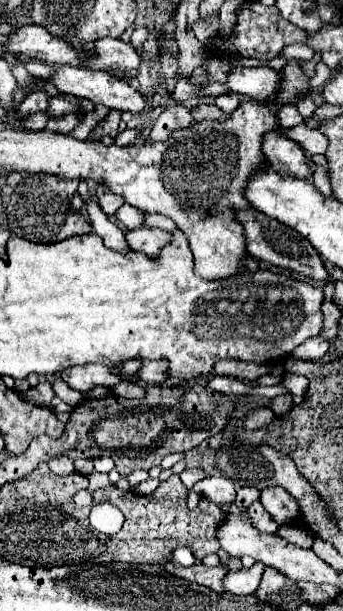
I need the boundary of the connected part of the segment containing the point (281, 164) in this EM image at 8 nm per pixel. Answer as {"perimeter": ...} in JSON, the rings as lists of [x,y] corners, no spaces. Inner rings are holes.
{"perimeter":[[[267,134],[263,154],[283,174],[293,174],[293,178],[311,178],[313,174],[303,148],[283,134]]]}

